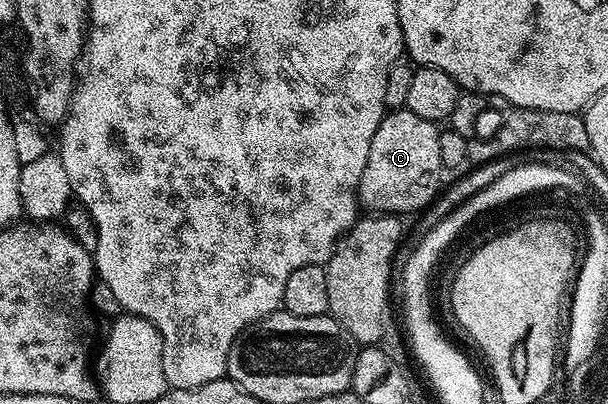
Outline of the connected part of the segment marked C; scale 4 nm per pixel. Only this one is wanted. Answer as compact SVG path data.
M402 107L386 112L379 123L379 131L375 131L375 139L371 139L367 167L363 167L363 179L359 179L357 200L360 208L377 215L406 215L432 205L442 188L440 134L441 129L434 122L419 119L410 109Z

